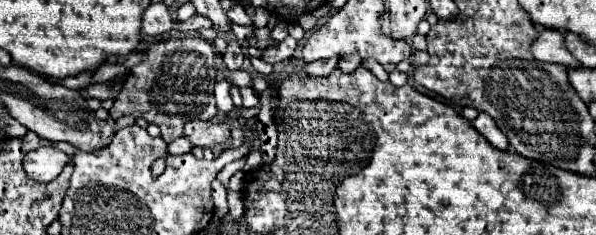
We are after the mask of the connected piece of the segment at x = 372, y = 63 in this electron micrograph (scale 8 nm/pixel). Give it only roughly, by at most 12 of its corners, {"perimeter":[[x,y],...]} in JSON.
{"perimeter":[[365,59],[361,63],[379,81],[387,81],[389,73],[375,59]]}

